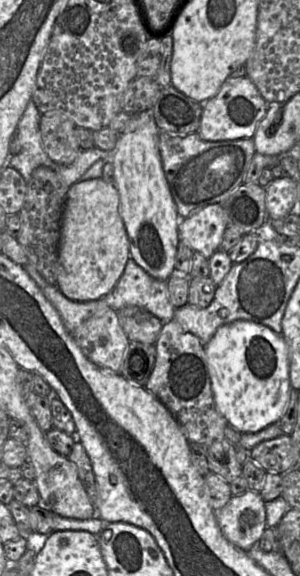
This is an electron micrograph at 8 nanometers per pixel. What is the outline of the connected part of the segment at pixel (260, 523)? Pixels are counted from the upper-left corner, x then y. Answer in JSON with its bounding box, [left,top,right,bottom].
[215,490,267,552]

